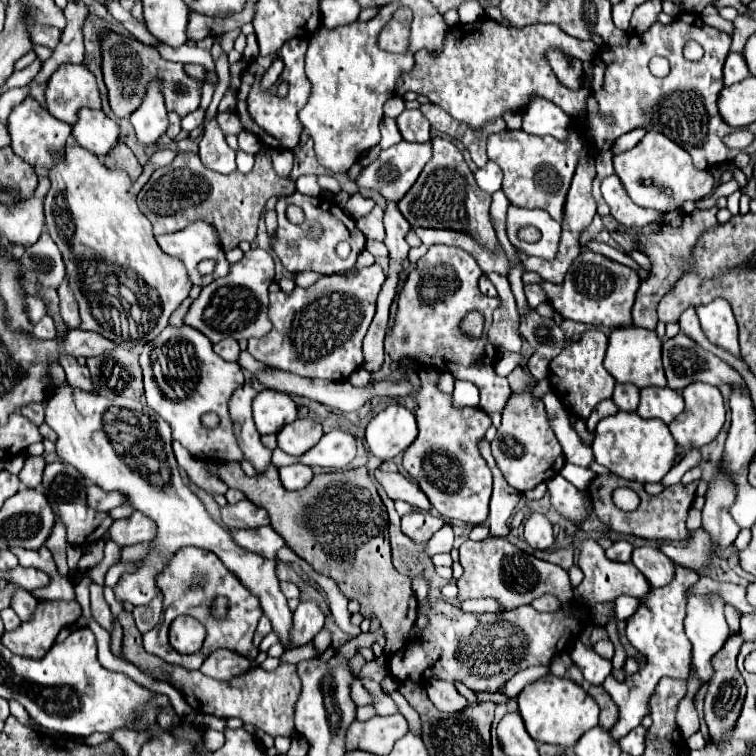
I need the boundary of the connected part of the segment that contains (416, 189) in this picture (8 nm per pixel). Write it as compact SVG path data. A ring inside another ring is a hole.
M433 137L433 157L425 167L431 167L431 183L421 185L419 179L415 185L407 191L407 195L397 203L401 215L413 225L413 227L433 227L433 229L455 229L465 231L477 237L479 243L487 247L495 247L497 237L493 231L493 225L489 221L489 205L491 195L481 191L473 171L467 167L461 151L447 141L445 137Z

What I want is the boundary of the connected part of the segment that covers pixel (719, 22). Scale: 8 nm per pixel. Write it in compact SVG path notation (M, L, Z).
M709 5L709 7L705 7L703 9L703 13L701 13L701 17L703 17L703 21L707 23L707 25L713 25L715 29L719 29L719 31L725 31L725 33L733 33L733 23L731 21L727 21L727 19L723 19L719 13L717 13L717 9L713 7L713 5Z

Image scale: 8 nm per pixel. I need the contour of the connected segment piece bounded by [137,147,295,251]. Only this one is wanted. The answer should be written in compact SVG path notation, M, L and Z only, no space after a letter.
M263 147L255 155L255 167L251 173L233 171L229 175L209 171L201 163L197 153L177 153L173 163L159 167L151 175L151 179L137 195L137 205L141 213L151 221L155 235L175 233L185 229L191 221L205 219L219 231L223 249L231 251L241 241L251 243L255 239L257 223L269 197L293 193L295 181L291 177L281 177L275 173L267 147Z

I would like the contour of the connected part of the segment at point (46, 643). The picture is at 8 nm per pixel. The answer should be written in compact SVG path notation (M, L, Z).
M77 601L39 603L33 619L3 635L3 645L23 657L43 657L55 643L59 631L75 623L81 615Z

